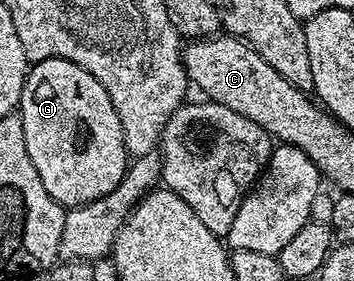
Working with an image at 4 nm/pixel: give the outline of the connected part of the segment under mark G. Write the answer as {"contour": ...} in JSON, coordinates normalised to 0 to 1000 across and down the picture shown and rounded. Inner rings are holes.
{"contour":[[[138,206],[82,238],[62,317],[56,416],[68,456],[68,512],[79,527],[79,555],[90,555],[90,584],[102,584],[113,644],[136,698],[147,698],[147,712],[181,740],[240,733],[260,712],[282,712],[282,698],[305,698],[305,683],[325,676],[353,633],[362,552],[328,384],[316,384],[316,356],[294,299],[189,206]]]}

